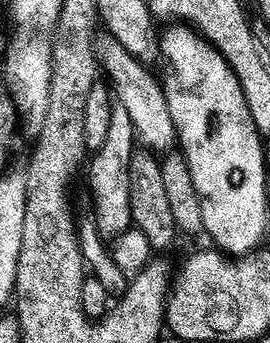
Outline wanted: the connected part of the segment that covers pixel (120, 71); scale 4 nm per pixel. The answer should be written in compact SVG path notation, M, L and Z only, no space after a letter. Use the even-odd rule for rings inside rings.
M107 40L100 42L99 53L102 60L113 63L113 91L118 102L130 113L132 123L135 126L134 136L142 148L148 149L155 155L167 153L175 149L179 138L177 126L170 113L169 102L165 97L164 88L149 75L148 71L139 63L140 60L130 56L121 44Z

